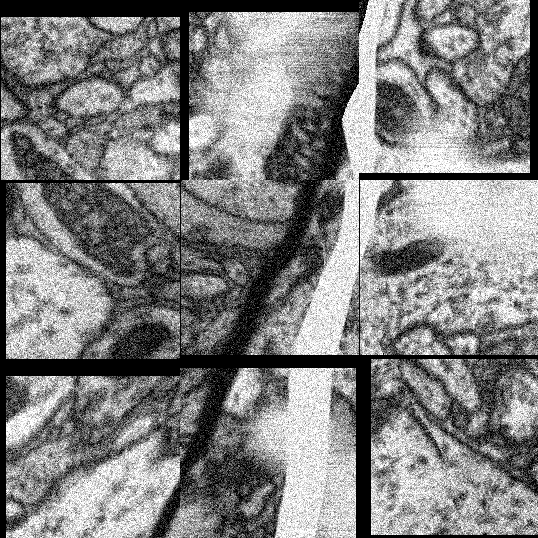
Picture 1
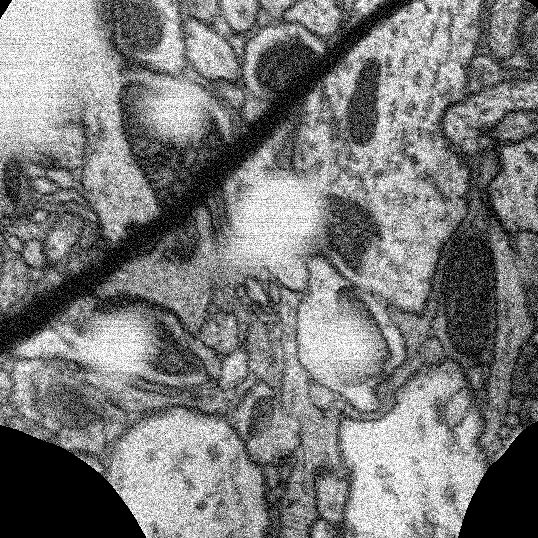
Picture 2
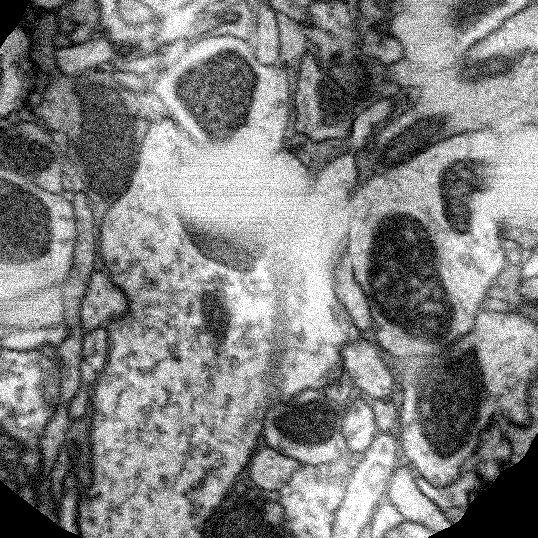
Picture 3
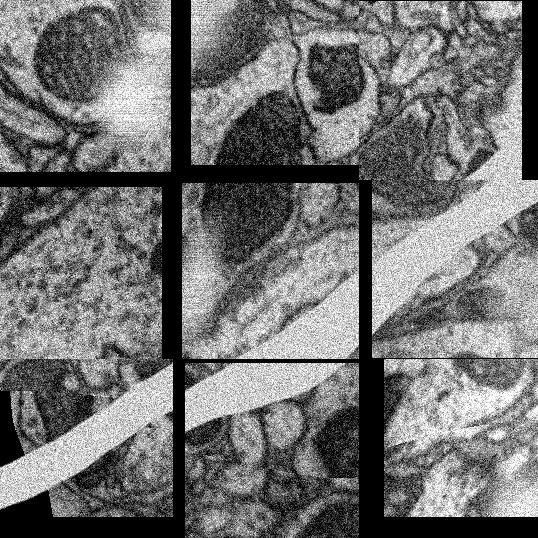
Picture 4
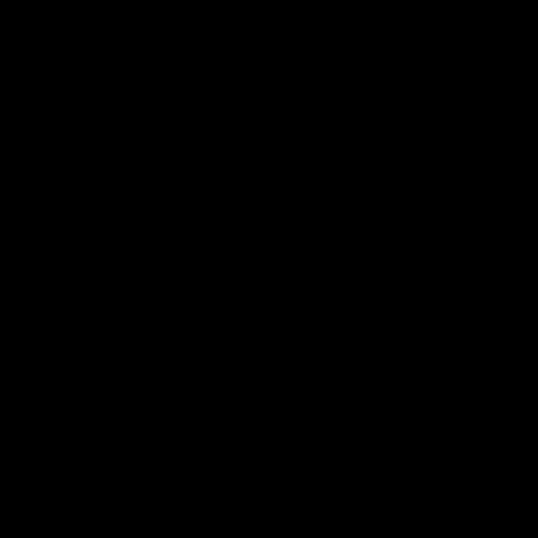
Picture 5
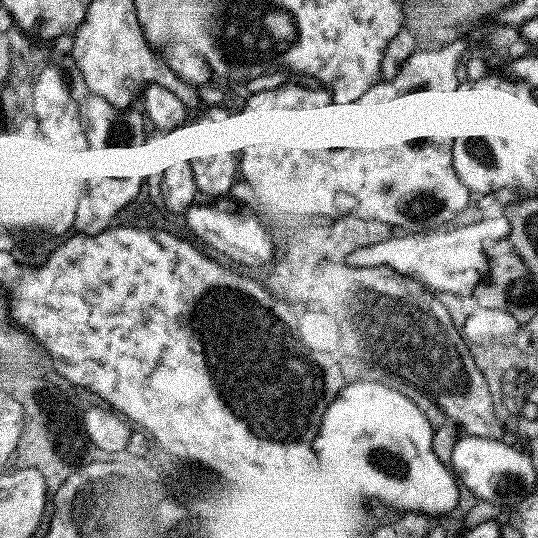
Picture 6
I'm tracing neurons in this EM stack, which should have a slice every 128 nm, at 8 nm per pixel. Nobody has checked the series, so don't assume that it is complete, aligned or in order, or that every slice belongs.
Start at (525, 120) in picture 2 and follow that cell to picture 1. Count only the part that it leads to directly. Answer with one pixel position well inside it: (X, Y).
(430, 394)

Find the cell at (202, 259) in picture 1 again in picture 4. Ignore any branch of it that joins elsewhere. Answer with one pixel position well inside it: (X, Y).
(498, 237)

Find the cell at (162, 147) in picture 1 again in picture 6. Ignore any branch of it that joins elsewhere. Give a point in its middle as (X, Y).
(493, 156)

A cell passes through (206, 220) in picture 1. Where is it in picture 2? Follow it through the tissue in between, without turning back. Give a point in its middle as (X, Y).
(175, 284)

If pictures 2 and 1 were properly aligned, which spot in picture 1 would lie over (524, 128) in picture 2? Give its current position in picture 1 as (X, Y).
(439, 414)

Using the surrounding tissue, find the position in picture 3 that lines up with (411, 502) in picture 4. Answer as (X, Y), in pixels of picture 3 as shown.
(489, 331)

